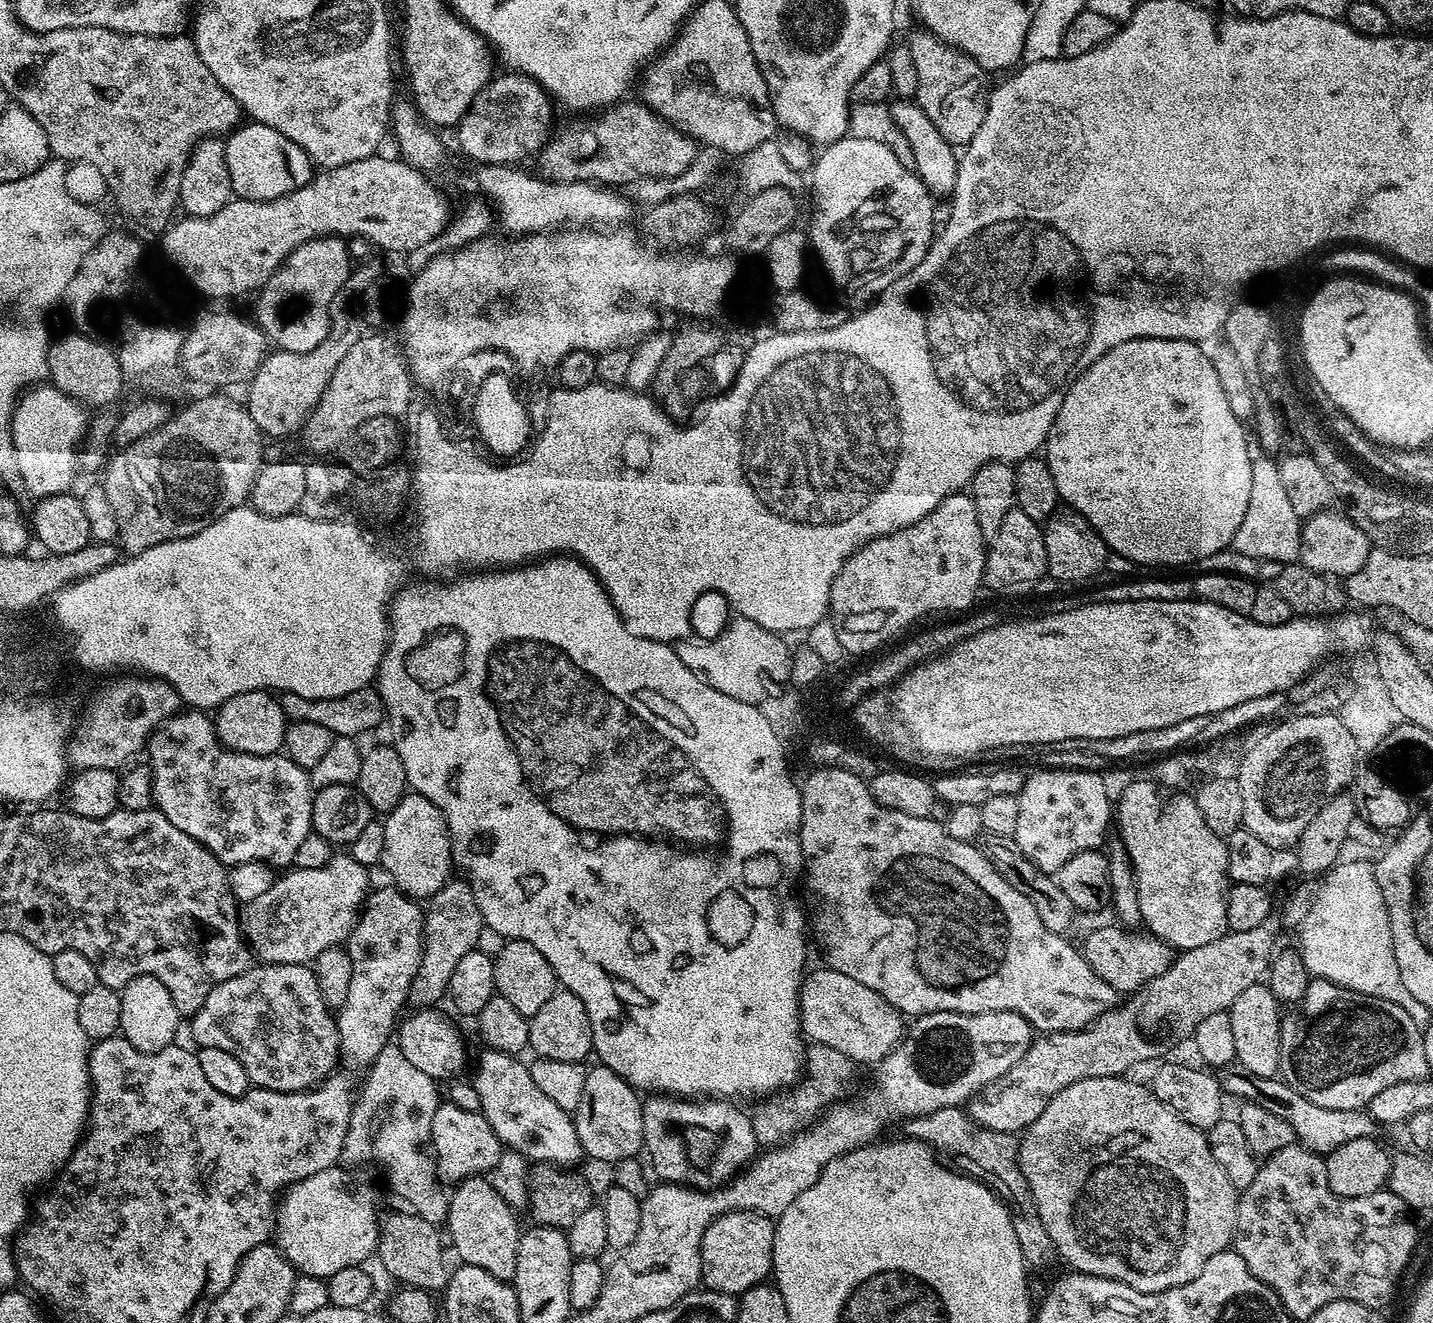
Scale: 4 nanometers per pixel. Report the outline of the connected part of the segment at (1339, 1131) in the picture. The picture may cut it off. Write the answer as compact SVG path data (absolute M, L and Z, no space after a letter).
M1235 1062L1219 1069L1220 1087L1231 1097L1240 1102L1257 1104L1278 1114L1278 1118L1286 1118L1290 1126L1294 1126L1296 1138L1312 1152L1327 1154L1338 1150L1338 1146L1346 1146L1346 1142L1354 1142L1354 1138L1375 1137L1377 1121L1369 1116L1367 1111L1355 1108L1354 1110L1330 1109L1326 1106L1318 1106L1308 1101L1305 1096L1298 1094L1283 1079L1276 1076L1259 1076L1250 1074L1246 1066Z

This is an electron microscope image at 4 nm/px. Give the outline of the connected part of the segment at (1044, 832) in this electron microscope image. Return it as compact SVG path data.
M1037 770L1033 776L1029 775L1024 781L1022 790L1016 796L1016 801L1018 802L1018 830L1014 837L1015 847L1022 850L1022 854L1029 861L1032 860L1041 868L1039 871L1041 873L1049 872L1049 874L1055 873L1059 868L1062 867L1070 858L1074 858L1074 854L1078 852L1090 852L1099 849L1101 845L1105 843L1106 835L1104 836L1104 831L1108 828L1108 823L1113 823L1114 820L1114 804L1108 801L1108 788L1104 785L1104 780L1100 776L1095 776L1091 770Z

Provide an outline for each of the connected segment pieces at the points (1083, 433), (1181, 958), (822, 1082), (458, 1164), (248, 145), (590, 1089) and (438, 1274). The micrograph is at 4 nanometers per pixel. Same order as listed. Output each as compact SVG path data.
M1143 336L1137 340L1124 340L1114 346L1102 358L1098 358L1077 376L1075 382L1064 395L1062 406L1048 431L1046 441L1046 461L1054 476L1059 499L1071 511L1082 514L1090 526L1104 539L1111 551L1130 558L1133 565L1140 564L1192 564L1195 560L1204 560L1215 552L1220 552L1231 545L1238 526L1246 514L1250 502L1250 451L1248 440L1244 437L1245 425L1234 416L1222 390L1222 385L1215 374L1210 358L1200 349L1199 343L1190 340L1163 340Z
M1275 915L1268 916L1266 922L1262 922L1262 926L1254 926L1254 930L1225 934L1219 936L1213 944L1181 951L1166 972L1139 992L1129 995L1125 1004L1123 1001L1115 1010L1099 1016L1087 1028L1080 1028L1076 1032L1050 1032L1033 1039L1024 1057L1013 1068L1006 1070L1006 1074L994 1078L994 1082L990 1082L976 1093L967 1105L968 1115L990 1130L1020 1134L1040 1117L1042 1110L1046 1110L1050 1098L1066 1090L1066 1086L1086 1078L1124 1076L1127 1068L1132 1068L1143 1060L1159 1061L1163 1057L1160 1055L1171 1044L1178 1043L1183 1036L1191 1037L1202 1018L1208 1017L1209 1014L1228 1012L1234 998L1238 998L1242 990L1261 983L1267 977L1268 965L1271 964L1274 949L1277 947L1276 935L1280 932L1280 924L1276 919Z
M812 1044L809 1049L806 1052L806 1078L801 1079L798 1086L761 1099L757 1103L761 1104L757 1106L756 1112L751 1113L757 1145L772 1146L789 1139L797 1129L819 1117L825 1109L843 1097L840 1095L843 1094L844 1087L852 1080L854 1062L846 1054L825 1044Z
M441 1103L434 1116L430 1143L436 1162L436 1175L441 1181L459 1182L472 1176L484 1176L498 1166L502 1145L483 1112L464 1110L462 1106Z
M241 123L227 137L224 149L232 190L241 200L282 198L282 194L290 194L306 186L314 175L312 159L304 153L302 146L290 142L286 134L278 134L278 130L265 124Z
M601 1064L594 1066L587 1071L582 1101L573 1115L584 1153L588 1158L609 1164L637 1157L644 1148L643 1101L641 1097L638 1098L639 1093L635 1088L609 1067Z
M415 1211L396 1212L393 1216L383 1217L378 1232L378 1256L392 1276L401 1285L410 1288L424 1288L436 1294L448 1284L450 1268L444 1265L444 1248L440 1245L437 1225L426 1222Z

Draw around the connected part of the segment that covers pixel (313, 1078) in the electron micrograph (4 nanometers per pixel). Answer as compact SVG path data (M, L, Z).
M261 963L249 968L210 990L206 1002L191 1017L190 1024L192 1036L200 1048L218 1046L218 1050L234 1054L234 1058L246 1066L248 1079L257 1088L269 1088L275 1092L307 1092L317 1084L323 1084L341 1063L336 1016L324 1000L316 973L306 964Z

